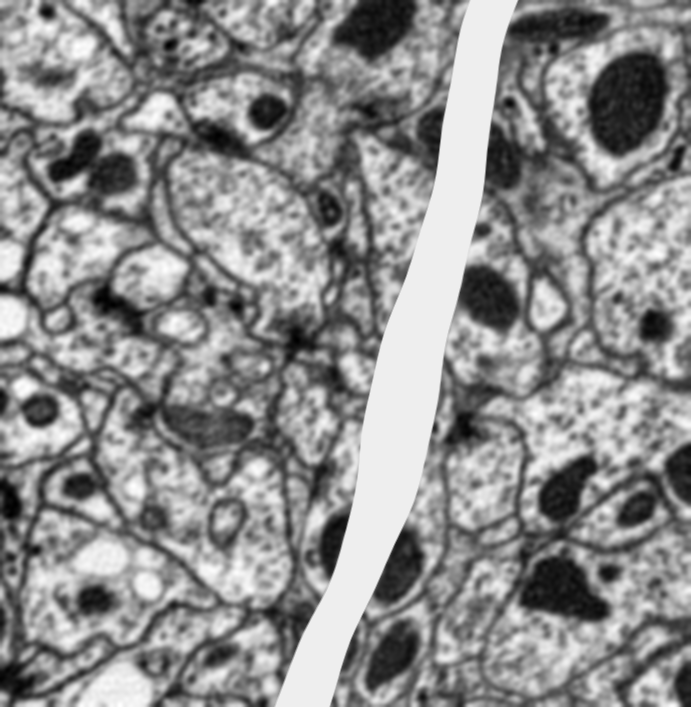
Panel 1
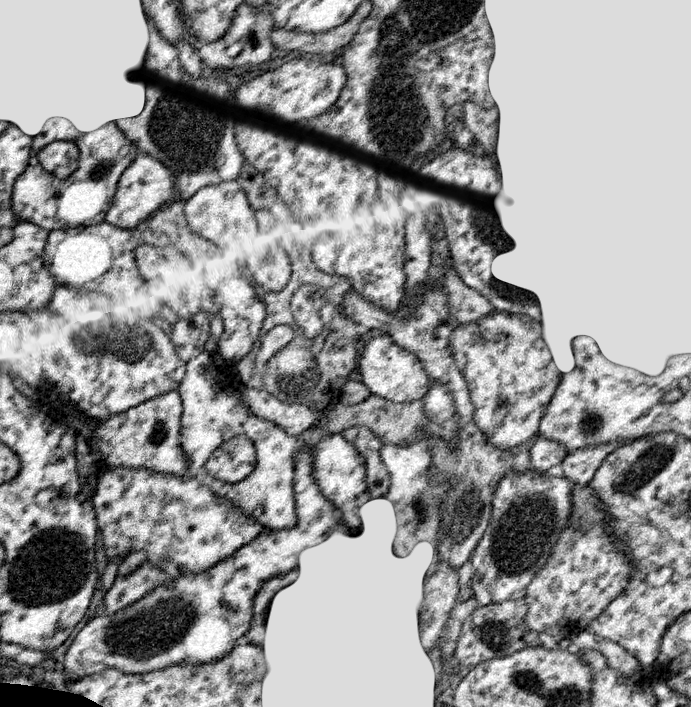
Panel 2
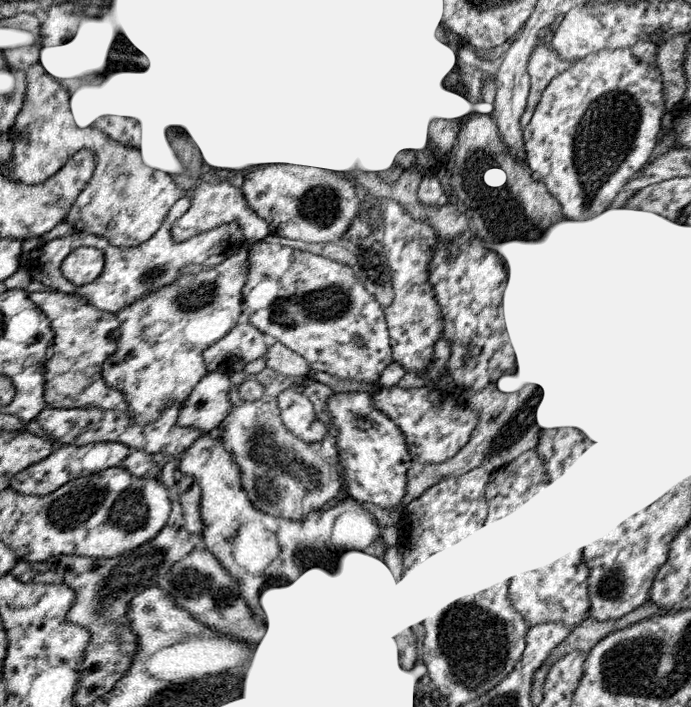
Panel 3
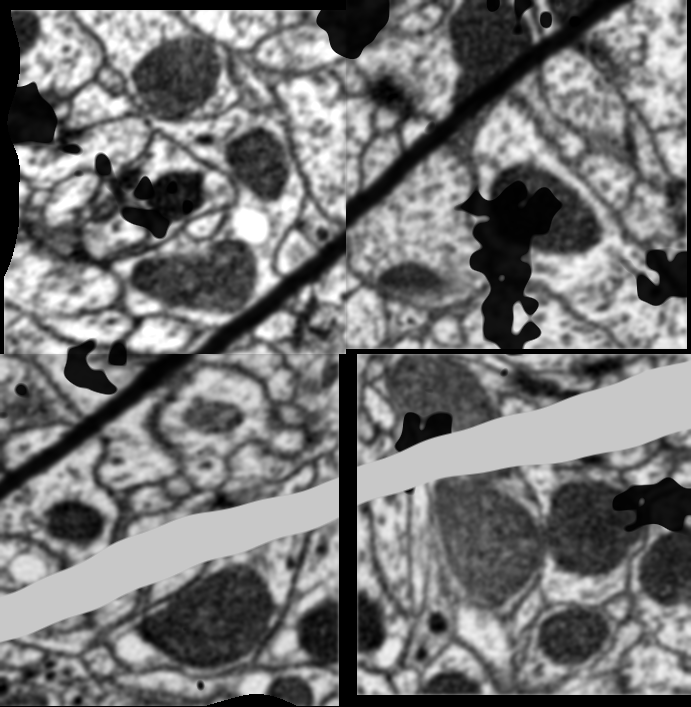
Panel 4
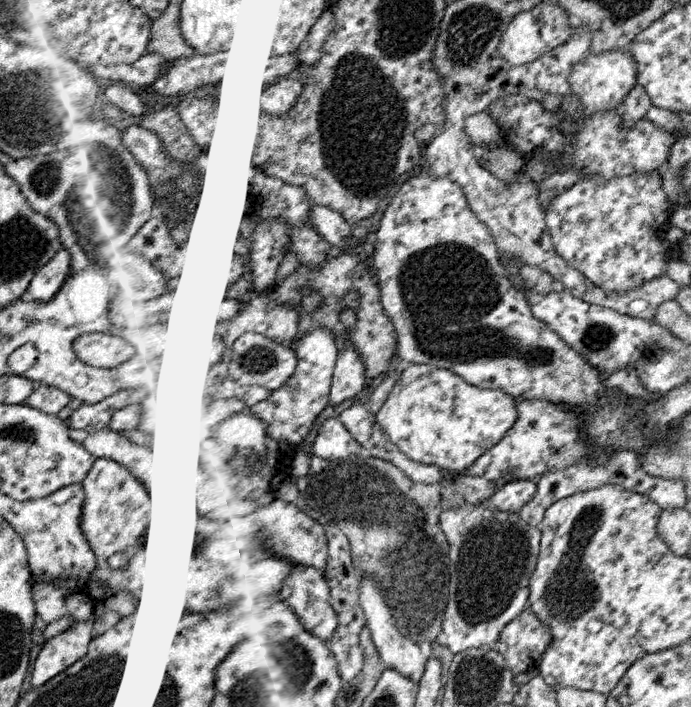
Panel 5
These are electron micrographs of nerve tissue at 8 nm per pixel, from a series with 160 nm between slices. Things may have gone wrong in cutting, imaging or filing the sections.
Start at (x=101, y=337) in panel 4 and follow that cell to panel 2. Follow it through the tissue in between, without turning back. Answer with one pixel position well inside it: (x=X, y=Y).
(x=12, y=277)

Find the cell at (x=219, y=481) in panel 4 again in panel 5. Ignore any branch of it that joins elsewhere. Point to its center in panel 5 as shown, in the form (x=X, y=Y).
(x=116, y=512)

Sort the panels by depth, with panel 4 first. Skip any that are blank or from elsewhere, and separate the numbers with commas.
4, 5, 2, 1, 3

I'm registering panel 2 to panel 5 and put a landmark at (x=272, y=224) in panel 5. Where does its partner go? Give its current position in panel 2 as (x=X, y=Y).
(x=320, y=159)

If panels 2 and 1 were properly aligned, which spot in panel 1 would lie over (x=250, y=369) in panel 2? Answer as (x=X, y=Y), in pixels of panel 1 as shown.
(x=164, y=430)

